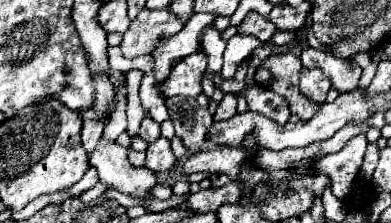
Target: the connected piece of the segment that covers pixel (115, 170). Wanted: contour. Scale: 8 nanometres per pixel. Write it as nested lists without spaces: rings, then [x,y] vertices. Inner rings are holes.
[[[102,139],[88,159],[90,165],[96,167],[100,183],[144,201],[152,199],[150,191],[154,185],[158,185],[158,177],[146,167],[132,169],[126,159],[126,147],[116,145],[116,141]]]

